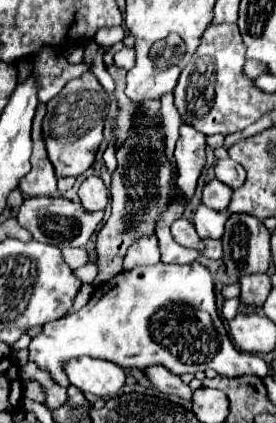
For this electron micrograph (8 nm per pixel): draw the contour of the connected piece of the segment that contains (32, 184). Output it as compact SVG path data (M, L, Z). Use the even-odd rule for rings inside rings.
M41 103L37 107L33 119L33 155L31 155L31 171L19 183L19 189L27 195L57 195L57 177L49 157L45 155L45 143L41 139L41 123L47 113L47 105Z

